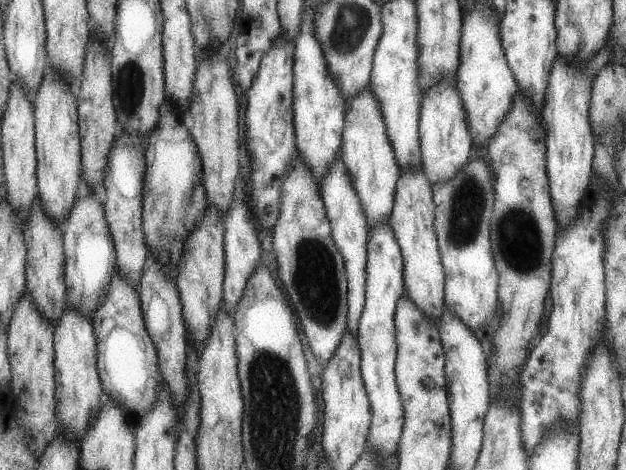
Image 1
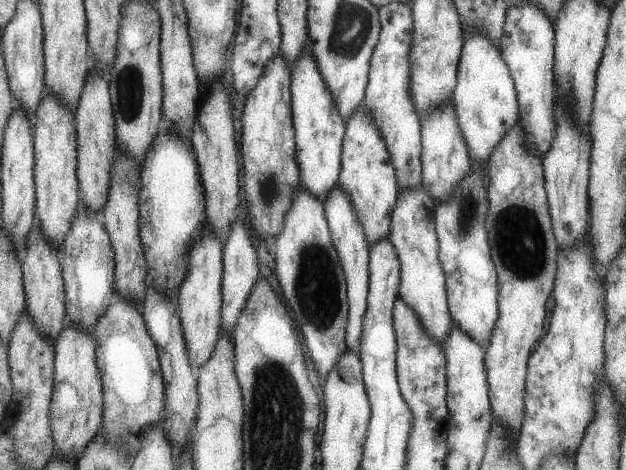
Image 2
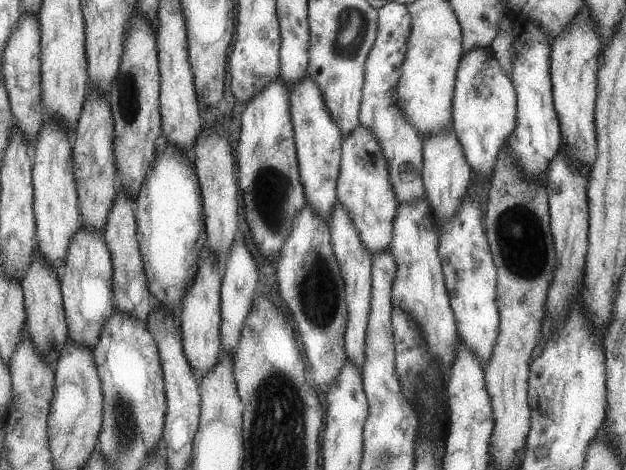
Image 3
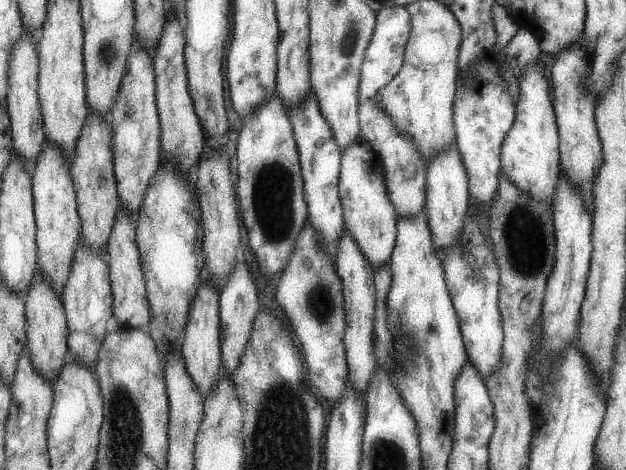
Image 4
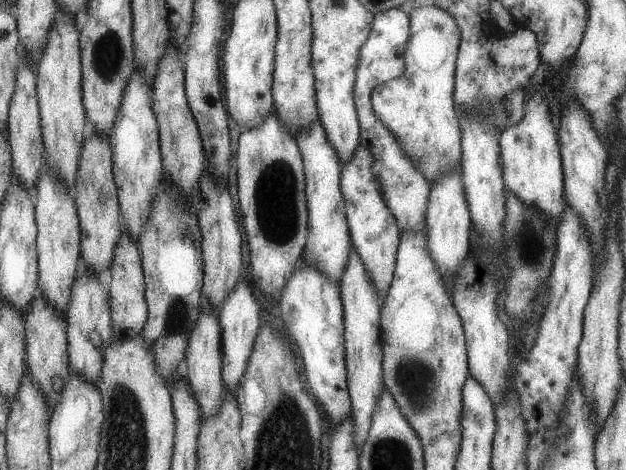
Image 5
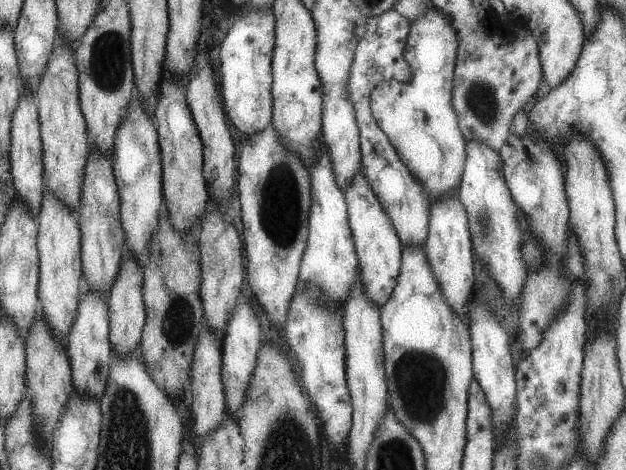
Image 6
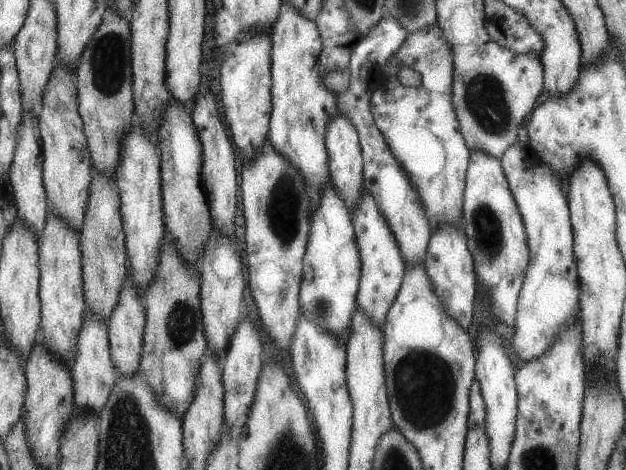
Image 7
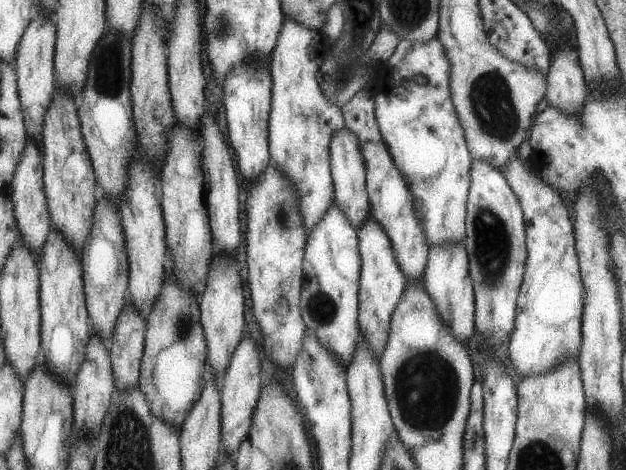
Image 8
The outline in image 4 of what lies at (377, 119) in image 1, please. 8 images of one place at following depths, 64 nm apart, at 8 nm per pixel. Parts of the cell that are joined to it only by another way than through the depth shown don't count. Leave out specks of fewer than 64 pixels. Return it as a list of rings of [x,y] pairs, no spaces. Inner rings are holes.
[[[357,137],[357,140],[353,140],[353,144],[345,146],[340,151],[338,194],[343,212],[343,223],[349,236],[357,242],[365,260],[375,270],[375,268],[381,268],[381,264],[389,264],[389,256],[395,246],[397,212],[385,192],[385,181],[381,174],[381,160],[370,149],[369,144]]]

